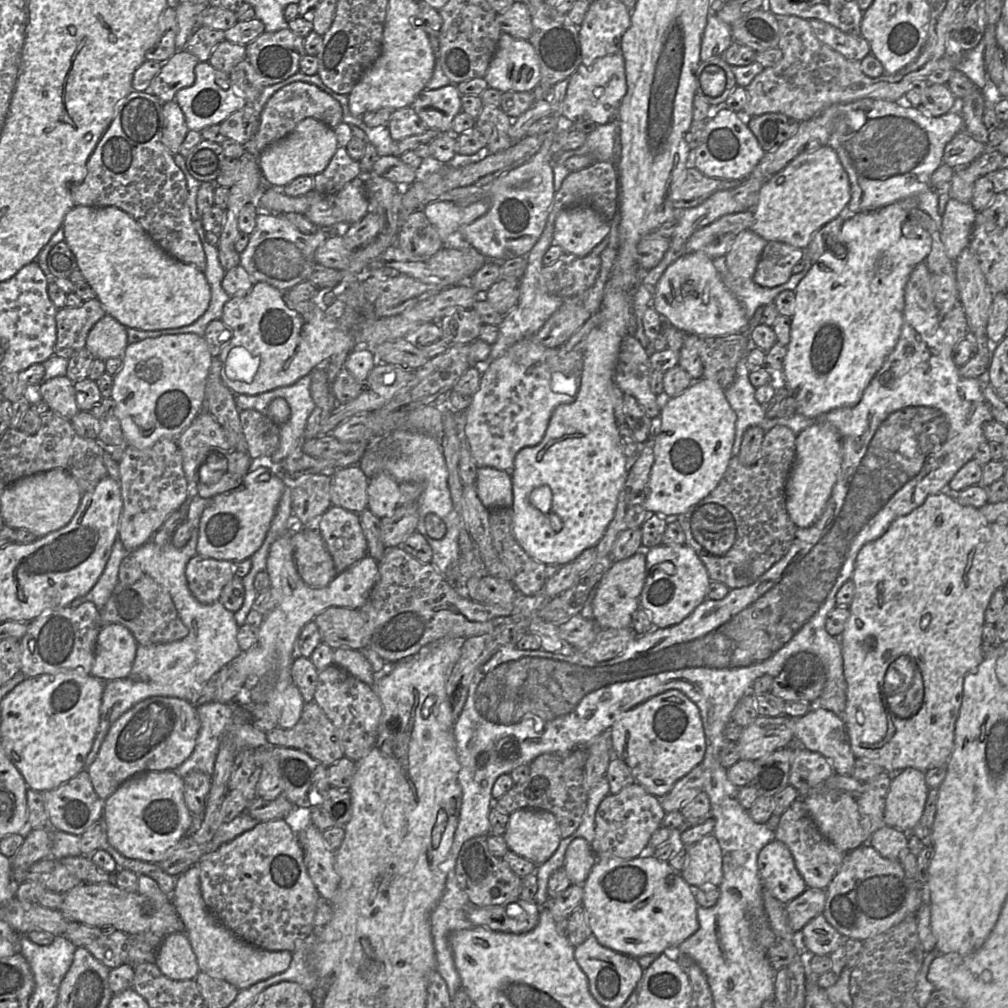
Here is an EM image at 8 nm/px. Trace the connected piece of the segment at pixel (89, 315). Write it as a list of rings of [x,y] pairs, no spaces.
[[[98,299],[83,301],[79,307],[58,309],[55,319],[57,339],[54,355],[67,360],[86,346],[89,331],[106,312]]]

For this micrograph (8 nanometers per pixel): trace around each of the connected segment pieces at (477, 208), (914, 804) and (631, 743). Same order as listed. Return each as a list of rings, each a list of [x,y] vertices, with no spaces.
[[[480,200],[467,206],[460,206],[451,201],[435,201],[424,206],[422,211],[436,228],[444,247],[460,247],[464,240],[458,237],[459,227],[471,224],[488,209],[488,200]]]
[[[908,767],[891,775],[884,822],[891,828],[910,832],[924,811],[929,791],[925,774],[916,768]]]
[[[676,689],[651,697],[625,712],[610,728],[609,737],[613,757],[625,762],[636,782],[659,799],[669,793],[679,779],[694,767],[701,765],[706,750],[705,732],[699,709],[684,693]]]

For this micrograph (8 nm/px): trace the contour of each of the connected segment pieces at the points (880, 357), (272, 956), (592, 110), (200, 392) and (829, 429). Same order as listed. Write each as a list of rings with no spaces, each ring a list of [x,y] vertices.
[[[905,198],[879,209],[859,212],[842,223],[840,233],[833,237],[836,242],[833,251],[826,249],[819,259],[811,265],[806,275],[797,285],[795,292],[795,309],[791,317],[790,341],[783,360],[783,368],[778,375],[778,383],[784,386],[795,400],[797,413],[808,418],[815,418],[839,407],[853,407],[857,405],[865,388],[879,371],[885,359],[895,347],[903,324],[904,290],[909,276],[917,264],[924,261],[931,251],[931,234],[922,226],[908,218],[911,209],[918,208],[914,198]]]
[[[191,866],[176,877],[172,903],[196,955],[199,970],[234,985],[238,990],[285,972],[292,960],[289,951],[268,951],[236,936],[206,906],[201,893],[199,868]]]
[[[620,52],[599,58],[590,66],[581,64],[568,78],[566,96],[562,102],[553,103],[546,99],[535,101],[525,113],[516,119],[511,119],[508,135],[512,140],[519,142],[526,136],[534,122],[548,116],[564,116],[572,122],[589,119],[597,125],[614,122],[626,92],[625,60]]]
[[[171,334],[128,344],[122,362],[121,369],[113,376],[111,398],[115,401],[115,414],[121,424],[125,445],[146,449],[163,438],[176,439],[205,408],[205,389],[213,357],[204,336]]]
[[[814,424],[796,435],[795,460],[786,481],[786,509],[798,528],[807,528],[821,516],[841,470],[842,446],[838,430],[831,424]]]

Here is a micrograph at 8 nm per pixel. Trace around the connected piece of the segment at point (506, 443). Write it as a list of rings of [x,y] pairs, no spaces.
[[[531,337],[515,343],[498,358],[482,365],[479,387],[472,395],[469,407],[463,412],[462,428],[462,437],[469,443],[478,468],[492,467],[510,474],[517,453],[524,447],[536,446],[542,441],[556,407],[575,401],[582,369],[583,352],[566,351],[563,345],[547,348],[535,343]]]

